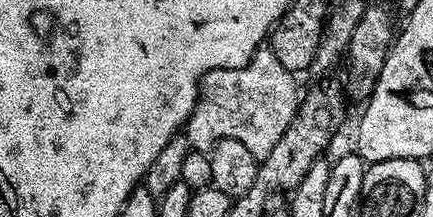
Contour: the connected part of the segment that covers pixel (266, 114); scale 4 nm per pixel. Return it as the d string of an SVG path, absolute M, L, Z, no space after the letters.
M268 46L257 48L246 66L210 70L200 79L200 97L186 125L192 151L209 153L218 141L238 138L257 158L270 154L300 107L302 92L296 89L296 80Z

